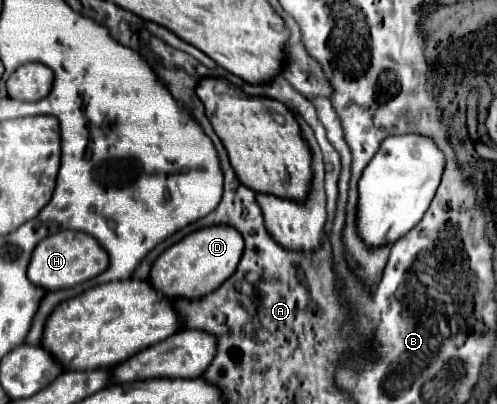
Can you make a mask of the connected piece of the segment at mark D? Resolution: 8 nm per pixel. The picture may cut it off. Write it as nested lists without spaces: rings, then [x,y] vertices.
[[[210,225],[186,235],[182,241],[166,249],[150,271],[150,283],[166,297],[200,297],[226,281],[238,267],[244,251],[244,239],[232,225]]]

